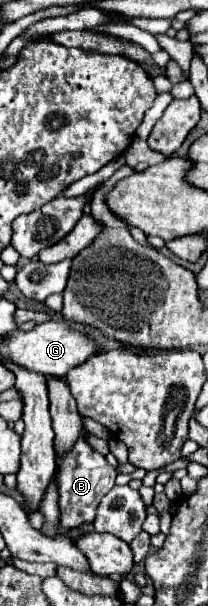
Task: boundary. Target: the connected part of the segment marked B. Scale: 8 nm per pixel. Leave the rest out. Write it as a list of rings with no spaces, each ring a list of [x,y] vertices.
[[[80,432],[80,438],[74,442],[74,446],[66,454],[56,456],[54,480],[58,486],[60,526],[62,528],[78,528],[78,526],[90,524],[94,520],[98,502],[114,486],[116,468],[112,468],[100,452],[92,450],[92,446],[86,442],[86,432]]]

